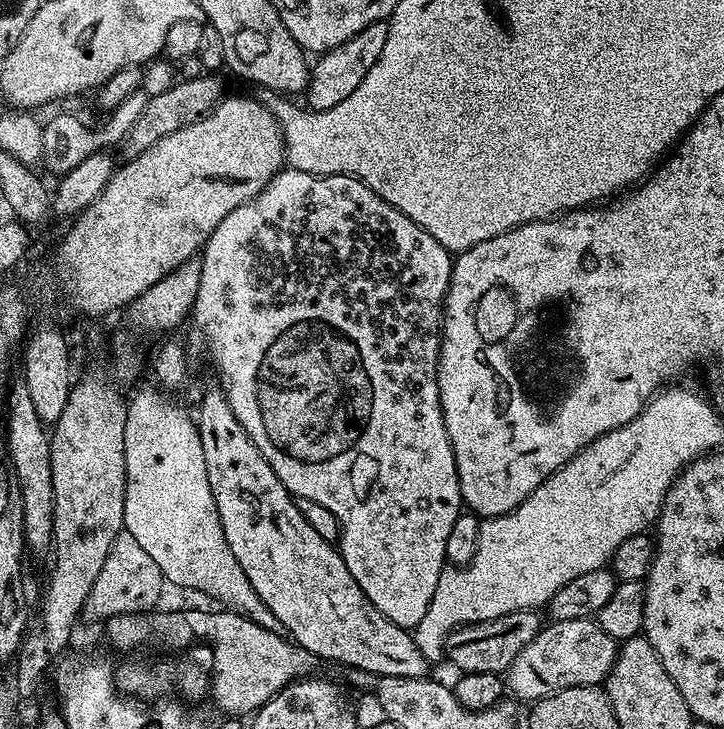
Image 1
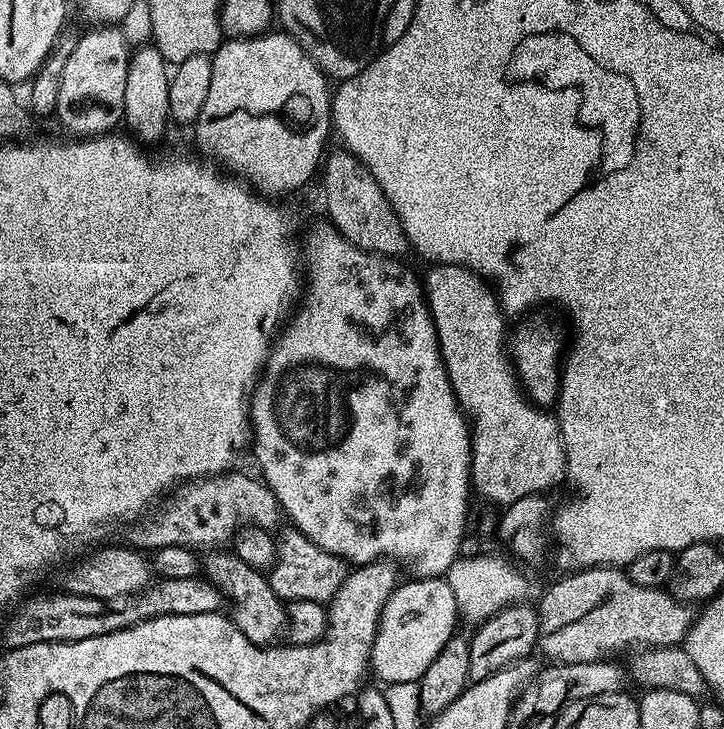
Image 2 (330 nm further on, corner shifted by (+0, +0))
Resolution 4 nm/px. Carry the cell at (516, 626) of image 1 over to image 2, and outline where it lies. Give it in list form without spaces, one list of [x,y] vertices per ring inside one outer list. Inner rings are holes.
[[[597,566],[572,570],[569,576],[556,580],[540,596],[538,611],[540,614],[540,638],[538,648],[541,653],[548,649],[548,626],[554,624],[574,624],[594,610],[602,608],[600,632],[596,640],[586,650],[564,656],[570,658],[570,664],[578,662],[594,662],[608,657],[616,658],[619,652],[625,654],[633,650],[646,648],[675,648],[683,641],[690,630],[694,619],[689,605],[683,600],[676,600],[671,592],[664,588],[638,586],[638,582],[630,582],[627,571],[616,566]]]

